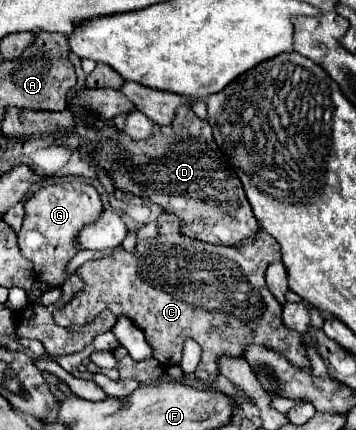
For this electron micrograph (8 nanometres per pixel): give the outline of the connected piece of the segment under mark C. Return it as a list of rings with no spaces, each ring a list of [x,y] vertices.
[[[163,213],[157,223],[161,227],[159,235],[149,241],[137,241],[137,251],[133,255],[125,249],[117,249],[109,257],[83,263],[77,273],[81,271],[85,289],[77,293],[71,303],[53,313],[55,323],[61,327],[85,325],[93,321],[93,317],[97,317],[103,309],[111,309],[117,317],[127,315],[145,333],[149,345],[155,351],[155,359],[161,365],[177,365],[181,359],[183,339],[193,337],[203,349],[195,375],[205,383],[217,381],[221,355],[243,357],[249,345],[263,345],[267,349],[273,349],[281,353],[291,365],[297,365],[301,369],[311,367],[307,351],[301,343],[301,335],[281,325],[281,305],[277,305],[277,299],[265,285],[265,269],[273,261],[281,261],[281,247],[277,245],[277,241],[273,241],[273,237],[269,237],[269,233],[259,229],[253,237],[247,237],[241,247],[225,247],[185,237],[181,233],[181,221],[177,221],[177,217],[173,217],[171,213]]]

